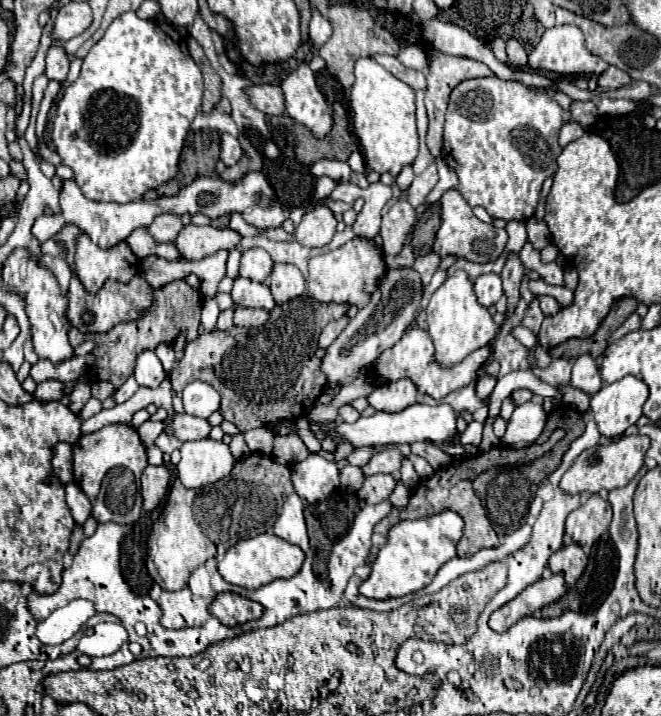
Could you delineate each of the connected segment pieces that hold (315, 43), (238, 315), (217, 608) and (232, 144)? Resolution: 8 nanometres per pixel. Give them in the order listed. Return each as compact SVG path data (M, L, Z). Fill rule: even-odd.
M316 11L312 13L312 19L310 19L308 27L310 27L310 45L316 51L316 49L320 49L328 41L328 37L332 35L332 27Z
M234 307L234 325L240 327L258 327L268 319L268 313L262 309L250 309L250 307Z
M218 593L210 605L210 615L226 627L236 627L262 615L262 605L234 593Z
M220 133L220 159L226 165L234 165L240 159L240 155L242 155L242 149L238 139L228 133Z

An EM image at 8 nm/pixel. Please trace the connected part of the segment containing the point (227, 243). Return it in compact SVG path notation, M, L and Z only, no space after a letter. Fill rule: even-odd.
M188 225L178 235L176 247L178 247L180 255L186 259L204 259L220 249L226 249L226 251L236 249L240 239L242 239L242 235L232 231L230 227L216 229L212 225L208 225L208 227Z

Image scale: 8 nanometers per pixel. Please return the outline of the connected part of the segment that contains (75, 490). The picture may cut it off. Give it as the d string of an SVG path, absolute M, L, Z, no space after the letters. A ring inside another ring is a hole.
M74 483L66 485L66 503L78 525L82 525L92 515L92 503L88 503L88 497Z

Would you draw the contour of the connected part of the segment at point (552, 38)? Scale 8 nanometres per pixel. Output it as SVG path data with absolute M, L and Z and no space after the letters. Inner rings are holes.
M574 25L546 29L536 49L528 55L528 67L560 75L594 75L600 59L584 47L584 35Z

